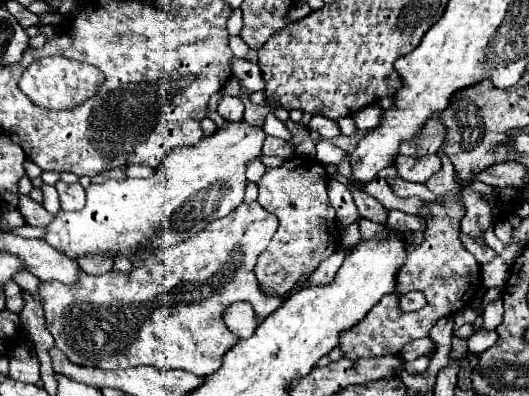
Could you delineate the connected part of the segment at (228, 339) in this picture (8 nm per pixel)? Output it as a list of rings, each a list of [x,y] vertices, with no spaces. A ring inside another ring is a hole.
[[[258,201],[240,203],[232,213],[212,221],[202,233],[190,237],[190,241],[162,249],[154,265],[134,265],[130,275],[110,271],[106,275],[92,277],[82,273],[78,287],[68,287],[58,281],[42,283],[40,295],[44,299],[48,331],[52,333],[56,347],[78,365],[102,369],[152,365],[158,369],[184,369],[206,377],[218,369],[222,363],[222,353],[226,353],[226,349],[234,347],[238,341],[238,337],[232,335],[222,321],[222,313],[228,305],[236,301],[250,301],[262,319],[282,304],[277,297],[264,297],[264,293],[256,287],[256,275],[252,273],[256,257],[266,249],[276,229],[278,219]]]

